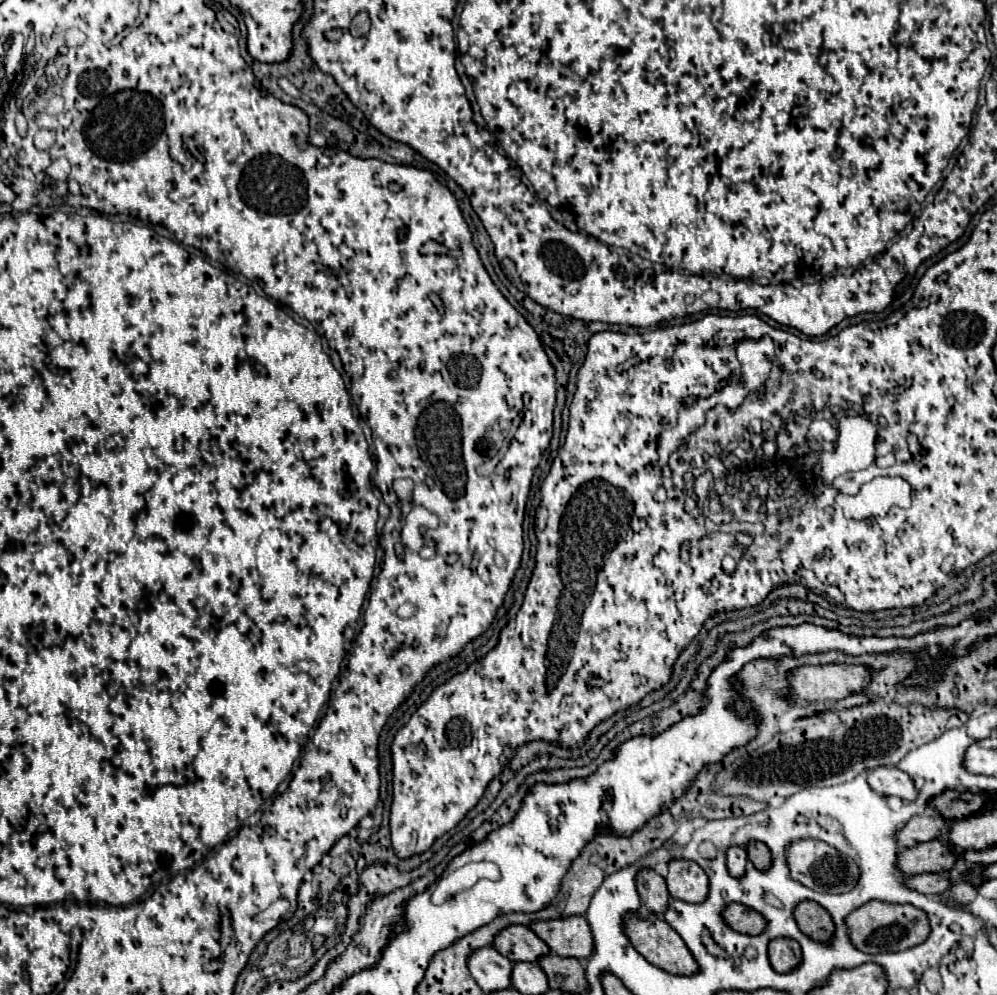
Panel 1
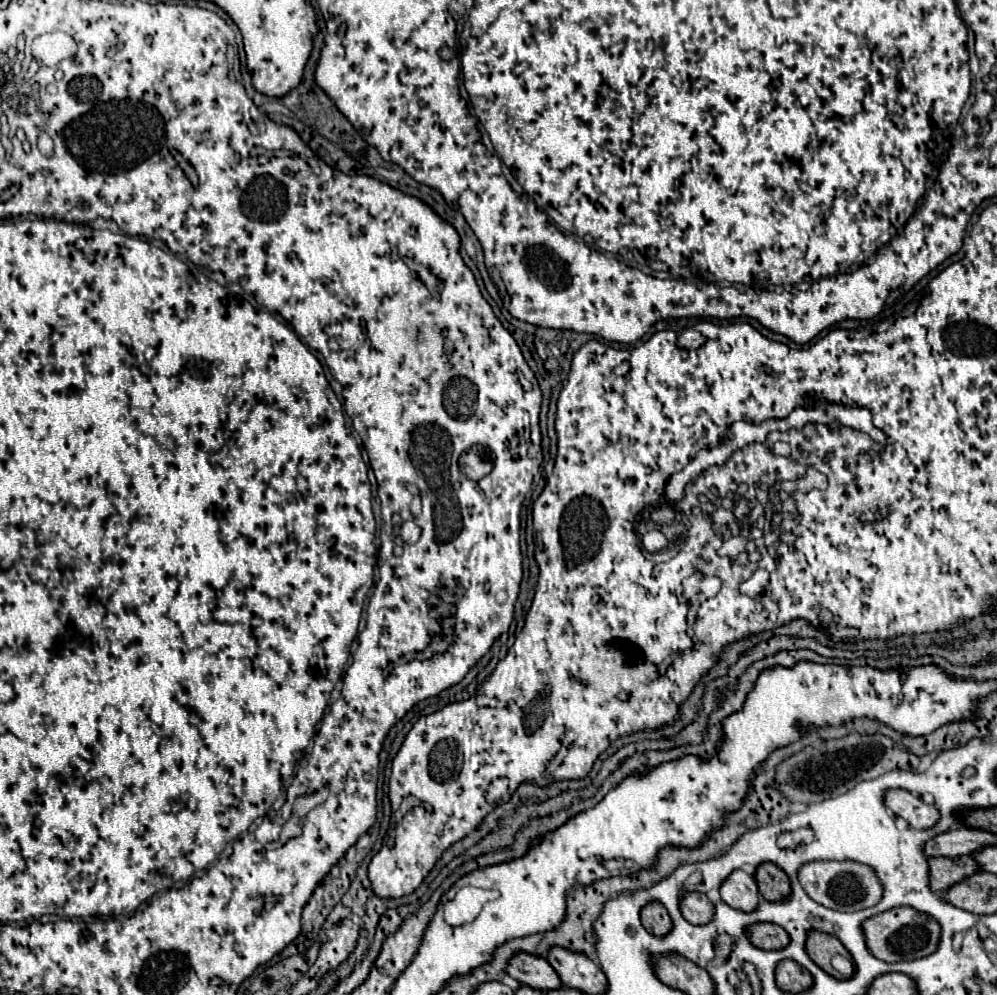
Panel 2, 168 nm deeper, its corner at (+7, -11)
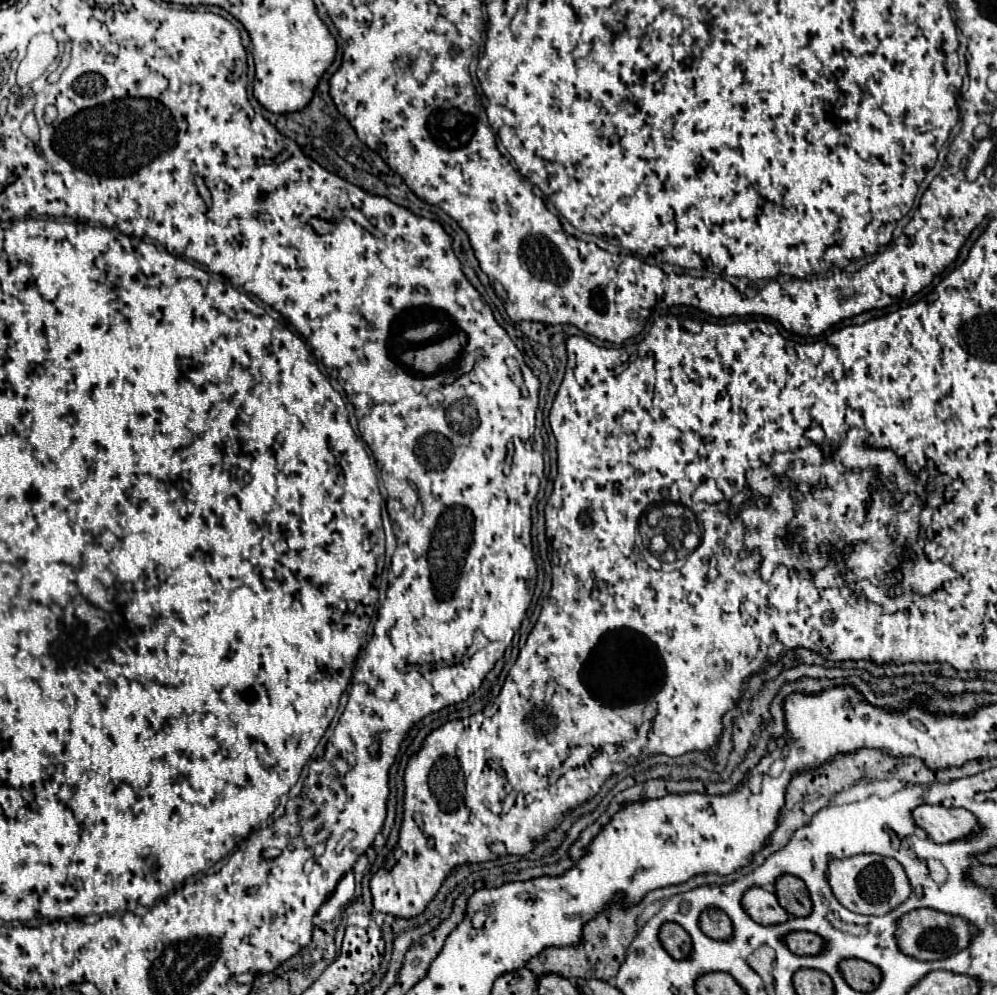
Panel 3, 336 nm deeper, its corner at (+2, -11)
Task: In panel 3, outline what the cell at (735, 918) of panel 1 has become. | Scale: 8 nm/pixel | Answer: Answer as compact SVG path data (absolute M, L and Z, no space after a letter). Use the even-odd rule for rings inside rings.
M797 931L787 937L787 947L797 955L819 955L825 949L825 941L817 933Z

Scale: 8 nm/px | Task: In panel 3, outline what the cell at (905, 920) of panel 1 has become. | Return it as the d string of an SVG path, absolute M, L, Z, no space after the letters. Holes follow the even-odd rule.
M915 909L907 913L897 927L899 949L905 955L911 955L919 961L933 961L933 959L947 959L957 951L963 951L971 943L971 925L967 919L957 915L947 915L935 909Z

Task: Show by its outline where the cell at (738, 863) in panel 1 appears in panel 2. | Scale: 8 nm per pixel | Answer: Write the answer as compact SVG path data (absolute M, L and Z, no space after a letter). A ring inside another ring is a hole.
M736 869L732 871L722 887L720 887L720 895L722 901L726 901L728 905L732 905L734 909L740 911L754 911L758 905L758 887L752 875Z

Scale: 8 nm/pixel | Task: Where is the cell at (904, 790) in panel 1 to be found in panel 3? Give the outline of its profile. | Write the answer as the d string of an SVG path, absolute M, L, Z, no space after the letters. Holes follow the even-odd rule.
M919 805L913 811L917 827L925 829L935 843L951 843L981 831L977 817L967 809L947 809L941 805Z

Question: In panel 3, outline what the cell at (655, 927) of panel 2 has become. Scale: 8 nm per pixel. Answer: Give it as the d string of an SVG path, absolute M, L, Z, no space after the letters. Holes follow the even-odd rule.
M665 923L659 933L661 945L673 959L687 959L691 951L691 939L687 931L677 923Z

